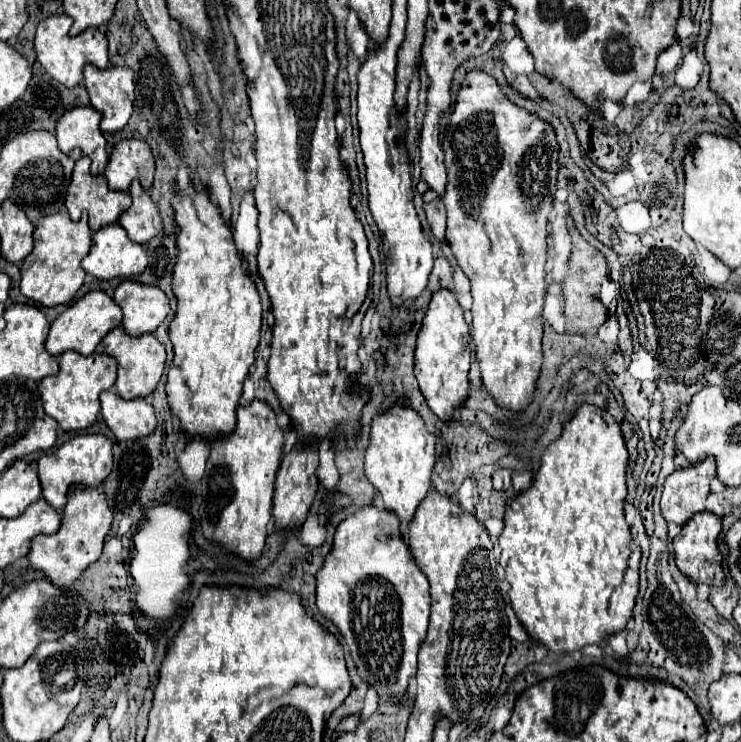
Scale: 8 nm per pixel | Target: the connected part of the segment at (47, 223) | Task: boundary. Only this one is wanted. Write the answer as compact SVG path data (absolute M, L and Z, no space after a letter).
M58 212L42 218L42 224L38 224L34 230L34 250L20 266L22 294L42 306L68 304L86 278L86 272L82 270L80 262L90 252L90 232L92 230L88 226L86 212L78 222L72 222L68 212Z

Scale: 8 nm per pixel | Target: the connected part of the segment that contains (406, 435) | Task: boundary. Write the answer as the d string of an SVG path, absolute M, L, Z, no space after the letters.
M394 406L386 414L372 420L370 448L366 450L366 478L380 492L382 504L388 512L396 514L400 520L402 536L414 518L414 512L422 498L432 488L430 476L434 468L434 436L426 430L422 418L414 410L404 406Z

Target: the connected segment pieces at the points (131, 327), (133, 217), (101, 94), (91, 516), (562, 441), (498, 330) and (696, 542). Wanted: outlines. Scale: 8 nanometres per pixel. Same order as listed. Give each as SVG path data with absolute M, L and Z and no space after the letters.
M124 280L116 292L114 302L122 308L122 326L130 336L154 332L170 312L168 296L158 288L134 280Z
M138 180L132 182L130 196L132 196L132 206L122 212L118 224L128 232L130 240L146 244L162 230L162 218L158 206L152 202L150 194L140 186Z
M88 64L84 68L84 82L92 106L102 112L100 130L122 130L134 110L134 72L126 66L112 66L100 70Z
M72 486L68 492L68 504L64 506L64 522L56 534L36 536L30 548L30 566L40 570L56 586L72 586L74 580L100 558L106 536L112 526L112 510L106 502L106 494L98 488Z
M580 406L564 432L542 456L542 466L528 490L518 494L506 514L500 534L500 566L510 584L510 602L528 636L548 652L570 654L586 644L600 644L614 632L626 628L634 616L640 588L640 548L630 536L624 520L628 450L618 422L596 406Z
M472 70L458 92L442 148L448 172L446 192L440 195L430 189L423 195L423 200L429 203L440 198L448 212L446 242L450 244L458 266L468 276L474 298L470 334L476 346L484 388L498 406L512 412L524 412L532 402L542 368L544 264L548 250L546 224L548 212L552 210L552 192L556 190L558 142L550 124L512 104L490 74Z
M704 510L694 514L684 526L682 532L674 538L674 560L678 570L688 576L696 584L708 584L708 586L722 586L724 572L720 566L722 554L718 552L718 534L722 532L722 522L712 512Z

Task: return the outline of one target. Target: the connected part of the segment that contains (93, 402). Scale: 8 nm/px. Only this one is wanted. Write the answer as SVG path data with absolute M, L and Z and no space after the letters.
M70 350L66 354L62 354L60 372L54 376L46 376L38 386L44 412L48 416L52 416L58 422L58 426L66 432L84 430L84 428L92 426L100 412L98 396L106 388L114 386L116 368L118 368L118 362L104 352L94 352L90 356L82 356L82 354L74 354L74 350Z

